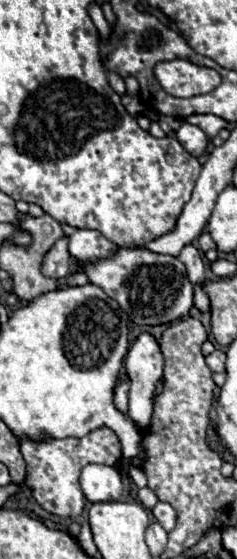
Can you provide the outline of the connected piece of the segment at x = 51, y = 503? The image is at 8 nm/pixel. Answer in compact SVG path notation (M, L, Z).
M107 426L91 430L83 438L45 438L45 440L31 440L23 438L21 454L27 462L27 486L33 492L35 500L51 514L61 518L77 518L83 510L83 492L79 488L79 474L81 468L99 462L99 464L117 464L121 460L121 442L115 432Z

